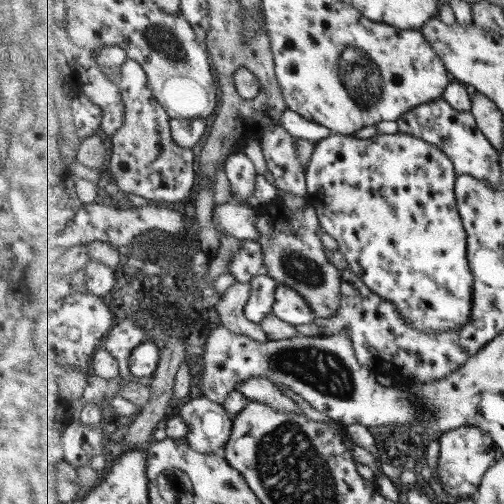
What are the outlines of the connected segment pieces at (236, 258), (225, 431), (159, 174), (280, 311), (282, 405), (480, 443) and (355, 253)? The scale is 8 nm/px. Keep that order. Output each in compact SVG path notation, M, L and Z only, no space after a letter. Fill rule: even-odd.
M241 241L241 248L234 252L228 272L237 283L250 282L257 275L264 274L263 249L257 241Z
M206 397L193 398L178 411L189 427L187 441L197 452L215 454L233 433L233 417L221 404Z
M119 84L126 115L124 126L111 137L110 170L117 186L147 200L173 204L195 190L195 154L172 137L172 117L153 94L150 84Z
M281 284L277 287L276 303L272 312L293 326L313 323L317 319L312 305L305 300L304 296L301 296L300 292L297 292L297 289L291 288L287 284Z
M266 376L247 380L241 383L236 391L245 394L250 401L269 405L279 412L281 410L284 410L284 412L301 412L301 415L303 415L301 406L297 406L297 402L293 398L285 396Z
M479 425L448 431L436 439L441 448L437 462L437 477L442 482L442 489L449 496L451 503L457 500L473 500L478 495L484 474L501 455L496 441Z
M334 132L316 143L316 152L313 154L311 164L306 168L307 199L316 208L323 232L338 240L340 252L364 283L373 292L397 305L404 319L420 331L454 331L464 327L472 319L472 306L475 305L475 277L468 259L468 232L465 230L459 201L456 199L457 177L454 162L441 151L441 148L420 137L399 132L394 134L379 132L369 139Z

